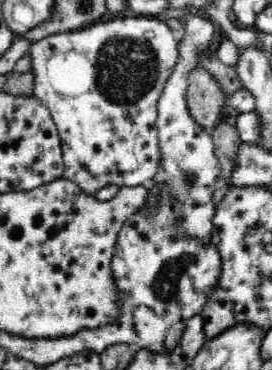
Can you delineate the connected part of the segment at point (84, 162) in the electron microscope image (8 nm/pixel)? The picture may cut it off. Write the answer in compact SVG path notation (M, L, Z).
M123 16L112 21L100 20L97 23L89 24L78 30L67 31L46 36L28 46L29 60L31 60L31 75L33 75L32 97L41 106L50 110L55 126L60 132L62 148L62 159L64 160L64 178L72 180L81 189L81 192L89 196L94 196L105 186L115 184L119 187L135 188L137 186L150 186L153 178L159 170L159 160L161 160L161 145L159 145L157 122L157 109L159 95L164 84L176 68L177 46L173 32L163 21L149 16Z

